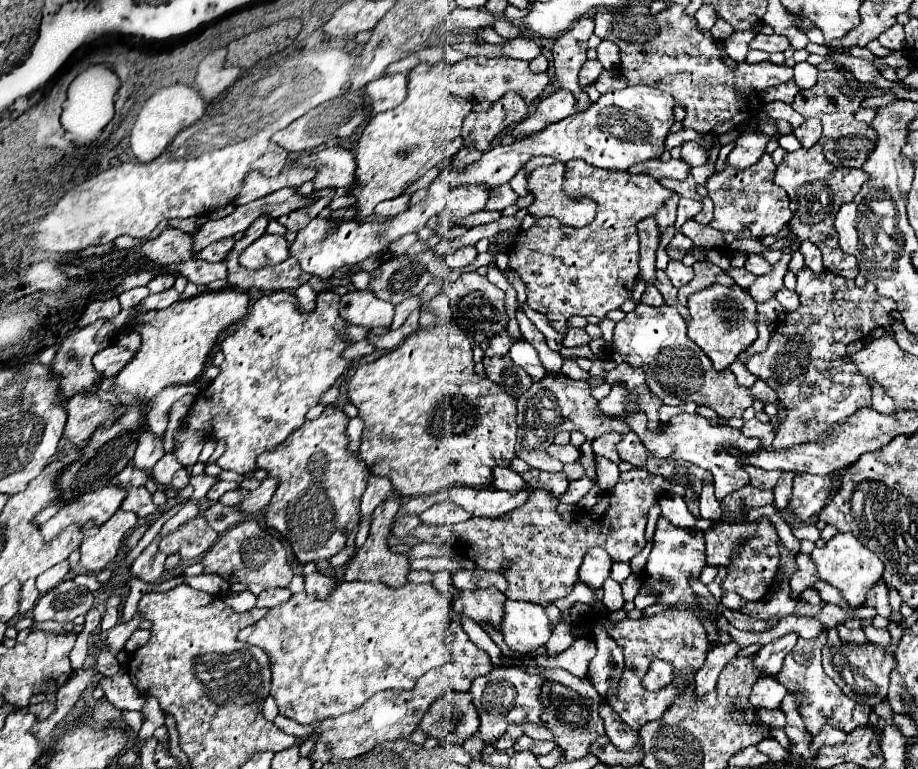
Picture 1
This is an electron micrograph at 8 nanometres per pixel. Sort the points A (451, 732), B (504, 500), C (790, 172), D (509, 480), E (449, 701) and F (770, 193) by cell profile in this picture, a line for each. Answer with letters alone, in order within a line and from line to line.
A E
B
C
D
F

